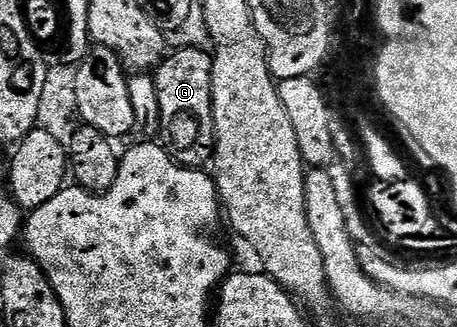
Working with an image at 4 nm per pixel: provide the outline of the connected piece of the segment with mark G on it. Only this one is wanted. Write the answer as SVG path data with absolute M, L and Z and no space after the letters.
M200 48L169 51L154 70L158 86L158 107L162 110L159 139L184 168L203 169L211 161L216 147L212 113L212 54Z

